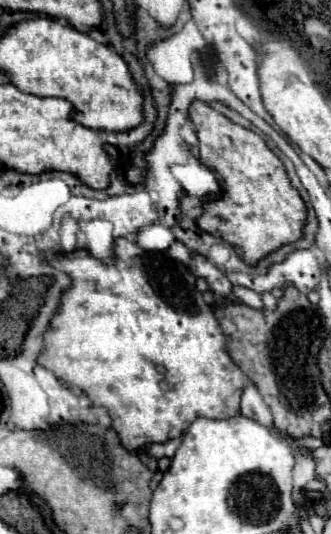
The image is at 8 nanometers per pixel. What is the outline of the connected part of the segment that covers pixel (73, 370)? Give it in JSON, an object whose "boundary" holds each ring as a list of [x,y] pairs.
{"boundary":[[[116,238],[114,242],[114,260],[110,264],[90,256],[90,254],[74,254],[74,256],[64,256],[64,258],[54,258],[50,260],[50,264],[54,268],[60,268],[64,274],[68,274],[70,278],[70,288],[66,288],[60,296],[60,310],[52,314],[50,326],[44,332],[44,352],[36,358],[36,362],[44,368],[48,368],[50,372],[56,374],[56,378],[64,380],[66,384],[76,386],[78,390],[82,390],[92,406],[98,408],[106,408],[110,418],[112,418],[112,428],[118,432],[120,442],[126,450],[136,452],[144,446],[150,446],[154,442],[166,442],[172,438],[178,438],[192,422],[194,418],[214,418],[214,420],[226,420],[232,416],[240,414],[240,394],[244,390],[244,386],[250,384],[248,376],[230,360],[228,352],[226,352],[226,336],[222,334],[218,320],[212,312],[212,306],[206,304],[206,300],[202,298],[202,292],[198,292],[196,288],[196,276],[178,260],[170,258],[166,252],[148,252],[144,248],[140,248],[134,242],[128,242],[126,238]]]}

